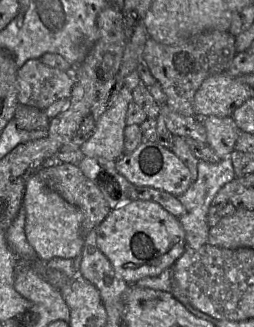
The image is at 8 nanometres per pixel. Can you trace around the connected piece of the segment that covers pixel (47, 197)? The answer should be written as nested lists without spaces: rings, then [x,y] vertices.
[[[36,172],[27,180],[22,205],[26,212],[25,235],[40,261],[48,262],[54,257],[73,259],[80,255],[83,246],[82,212],[49,189]]]

